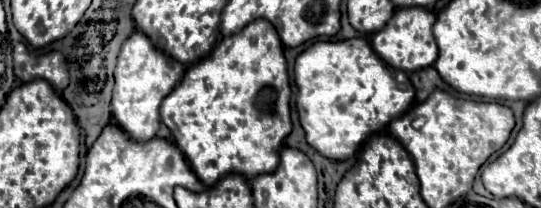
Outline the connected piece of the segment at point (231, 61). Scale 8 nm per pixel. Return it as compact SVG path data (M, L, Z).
M256 19L242 31L222 37L204 59L192 63L180 83L164 97L160 115L200 181L210 187L228 173L240 173L246 175L246 179L252 179L260 173L272 173L278 167L284 137L292 131L290 95L292 89L286 73L282 41L270 21Z

